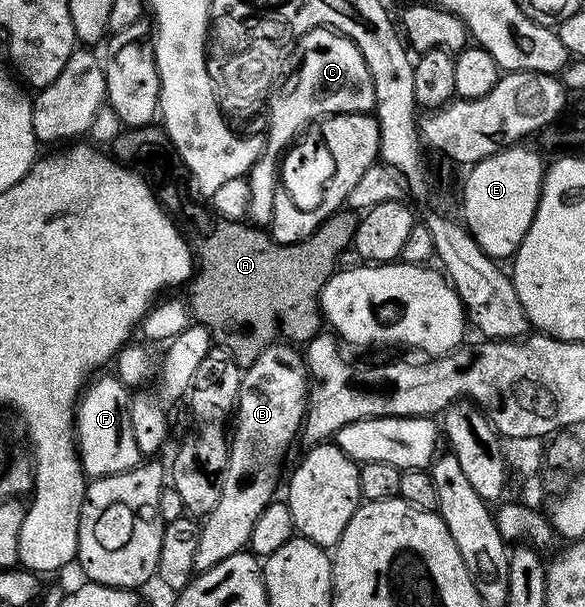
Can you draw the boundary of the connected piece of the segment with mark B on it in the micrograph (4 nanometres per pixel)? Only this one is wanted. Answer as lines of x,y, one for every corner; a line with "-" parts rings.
275,344
264,348
264,352
260,352
260,356
256,356
256,360
245,367
242,372
242,383
238,389
238,400
236,403
236,418
238,414
238,423
233,423
232,437
229,439
230,444
230,459
228,460
228,472
224,476
224,492
220,492
220,504
216,504
216,508
212,508
212,512
205,515
204,521
200,526
200,545
196,547
196,564
195,571
201,572
212,568
216,564
220,564
220,560
228,560
228,556
233,554
241,554
249,547
250,537
252,536
252,527
256,524
256,520
260,520
260,516
266,511
267,506
275,501
276,494
274,489
278,486
278,477
282,474
282,457
290,450
290,445
293,444
294,438
299,437
302,429
302,423
306,421
306,403
308,401
308,371
301,353
298,354
293,345
290,344

